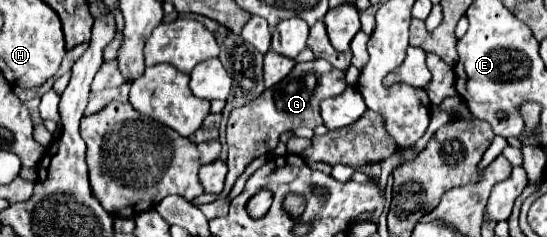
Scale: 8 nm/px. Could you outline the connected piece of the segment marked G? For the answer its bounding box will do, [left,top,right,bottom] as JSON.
[193,60,347,204]

